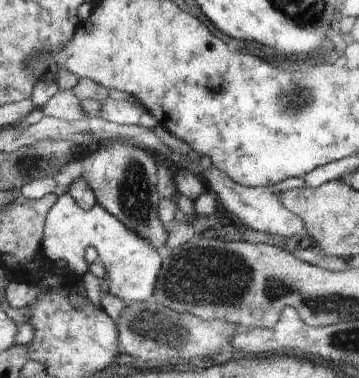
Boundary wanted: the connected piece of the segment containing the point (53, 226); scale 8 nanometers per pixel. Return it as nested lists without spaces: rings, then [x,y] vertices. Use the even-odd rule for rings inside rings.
[[[67,193],[57,197],[53,210],[49,211],[42,254],[50,263],[63,259],[67,261],[73,274],[84,274],[89,267],[85,255],[89,247],[95,247],[105,270],[104,279],[100,282],[102,294],[110,294],[123,302],[147,302],[153,297],[153,287],[157,281],[163,253],[155,251],[145,239],[129,231],[97,203],[91,211],[79,208]]]

